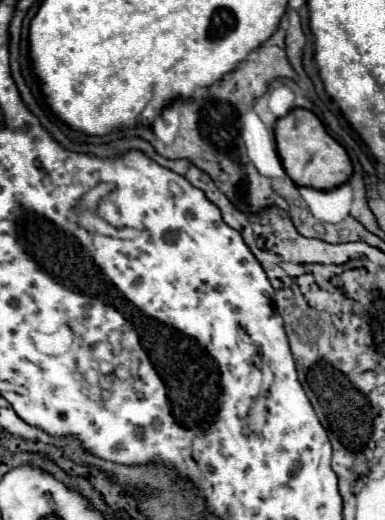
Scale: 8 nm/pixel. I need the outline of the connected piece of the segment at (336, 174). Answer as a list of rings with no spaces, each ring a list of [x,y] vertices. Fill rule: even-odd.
[[[295,108],[287,116],[279,118],[275,124],[275,138],[283,168],[297,186],[331,190],[345,184],[353,174],[353,166],[345,148],[327,134],[321,120],[309,110]],[[347,164],[349,164],[349,174],[347,174]]]

